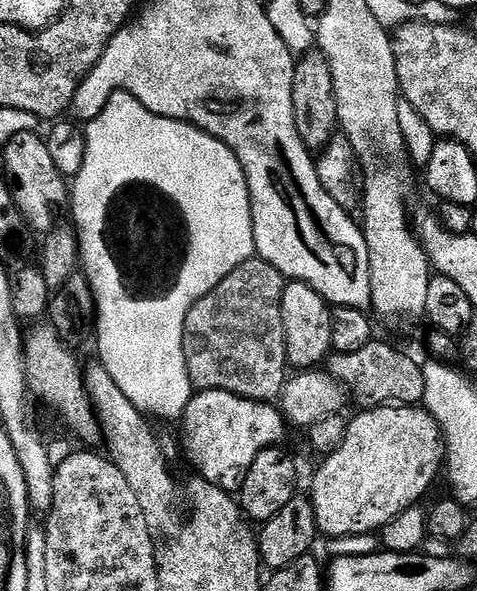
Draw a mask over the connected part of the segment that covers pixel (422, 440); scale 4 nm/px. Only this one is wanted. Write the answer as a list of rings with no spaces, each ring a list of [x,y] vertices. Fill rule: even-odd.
[[[386,405],[383,407],[370,407],[360,412],[362,415],[352,416],[349,419],[349,428],[347,429],[347,437],[343,437],[343,445],[339,445],[339,449],[335,449],[335,453],[324,456],[321,468],[317,471],[317,476],[313,479],[313,492],[311,498],[313,508],[317,517],[317,529],[322,536],[330,535],[333,539],[345,539],[348,535],[357,535],[353,537],[365,537],[361,535],[369,535],[372,531],[388,528],[393,520],[399,518],[408,507],[420,504],[421,498],[429,491],[429,486],[437,479],[437,474],[442,474],[443,464],[447,459],[446,443],[442,434],[442,427],[437,423],[435,417],[425,410],[421,405]]]

